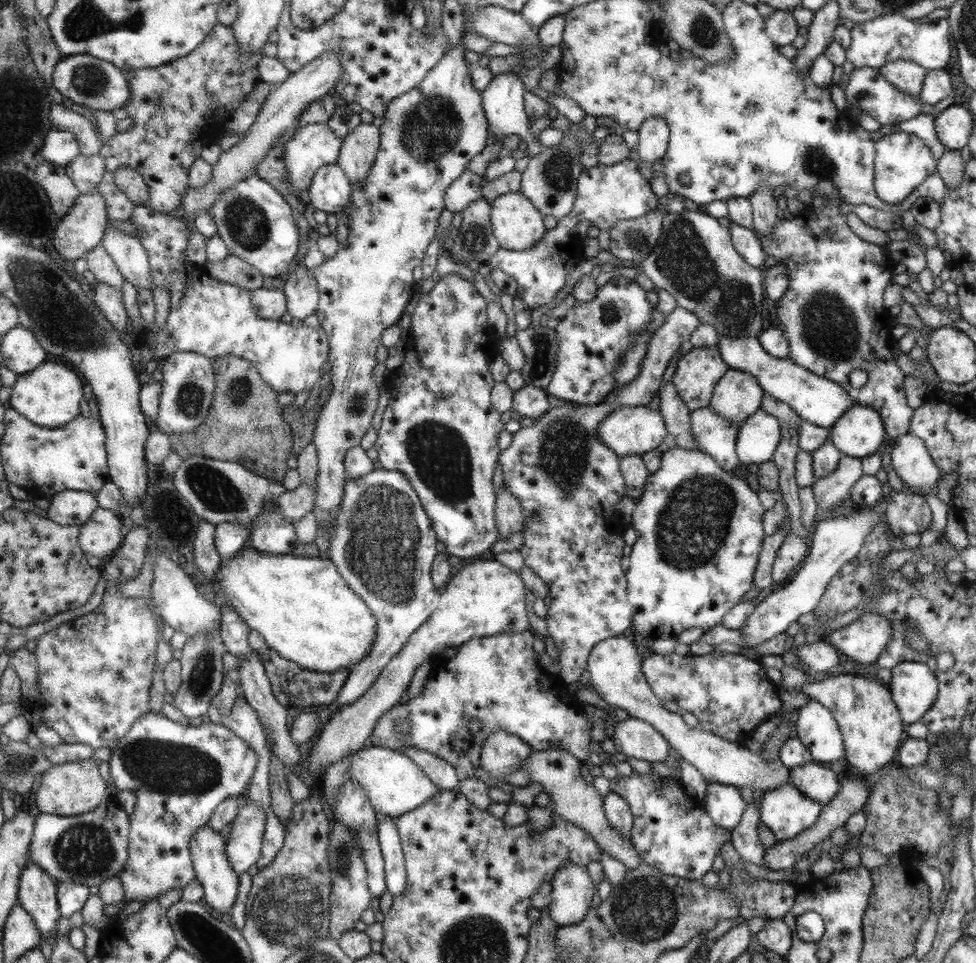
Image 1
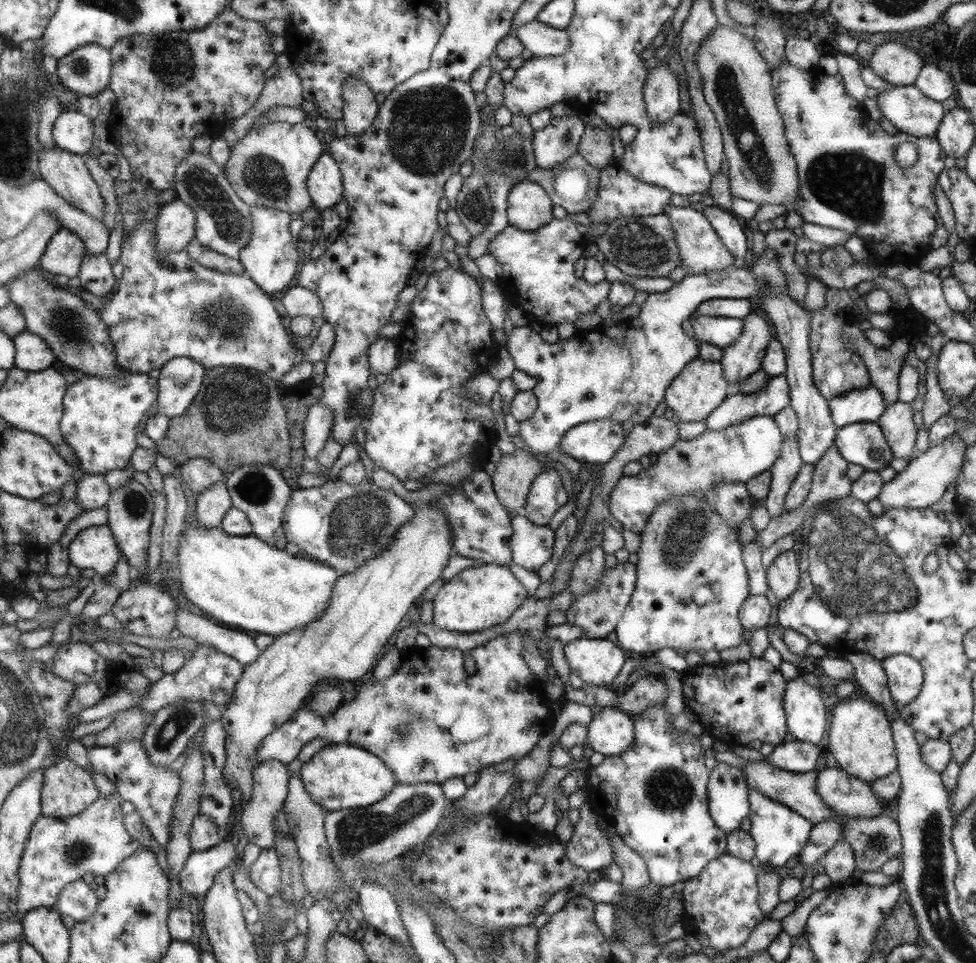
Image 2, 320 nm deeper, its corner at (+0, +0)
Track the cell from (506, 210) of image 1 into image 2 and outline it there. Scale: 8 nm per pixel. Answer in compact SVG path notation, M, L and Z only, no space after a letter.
M519 181L509 188L507 200L508 224L532 231L551 222L551 202L537 183Z

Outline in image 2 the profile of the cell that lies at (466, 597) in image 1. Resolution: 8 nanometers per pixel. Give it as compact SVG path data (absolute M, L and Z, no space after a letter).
M477 562L444 582L432 599L432 623L437 629L474 633L503 624L529 598L529 588L517 580L513 568Z

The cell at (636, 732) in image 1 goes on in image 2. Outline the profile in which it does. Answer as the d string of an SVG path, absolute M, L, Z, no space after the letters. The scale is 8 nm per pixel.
M601 705L586 728L589 746L604 757L618 755L633 742L632 720L615 707Z

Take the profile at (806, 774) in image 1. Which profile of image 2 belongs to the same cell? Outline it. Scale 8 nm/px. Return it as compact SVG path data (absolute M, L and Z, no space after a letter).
M824 768L816 772L816 788L821 800L834 812L850 818L875 818L887 803L878 797L869 782L857 780L845 771Z

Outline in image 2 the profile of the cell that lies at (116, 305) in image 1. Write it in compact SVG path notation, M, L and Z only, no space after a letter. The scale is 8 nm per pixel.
M107 253L85 256L79 277L80 288L88 290L97 297L111 294L119 281L113 274L113 263Z

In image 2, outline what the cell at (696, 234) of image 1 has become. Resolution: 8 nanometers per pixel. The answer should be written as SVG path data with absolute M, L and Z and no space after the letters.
M669 204L662 213L667 217L668 223L675 232L676 244L680 250L680 265L689 268L687 275L718 271L735 265L735 257L725 248L723 241L717 236L715 229L709 224L703 212Z

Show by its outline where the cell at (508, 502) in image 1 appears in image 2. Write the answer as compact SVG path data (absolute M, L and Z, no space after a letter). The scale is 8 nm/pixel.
M515 447L511 454L502 454L492 474L493 488L511 514L523 511L532 480L541 473L541 463L525 450Z

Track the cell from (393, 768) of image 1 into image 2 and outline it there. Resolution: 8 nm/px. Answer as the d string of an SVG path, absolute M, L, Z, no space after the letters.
M329 744L302 765L300 777L311 798L326 812L369 806L383 800L397 784L381 757L356 745Z

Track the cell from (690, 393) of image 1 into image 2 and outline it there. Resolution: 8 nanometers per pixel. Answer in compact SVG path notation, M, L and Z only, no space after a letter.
M692 360L675 379L665 392L665 404L671 410L674 419L679 422L699 422L708 419L709 415L715 411L727 399L731 392L728 381L725 380L723 366L720 362Z

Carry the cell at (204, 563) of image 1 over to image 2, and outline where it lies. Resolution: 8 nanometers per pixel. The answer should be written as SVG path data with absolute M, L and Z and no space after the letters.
M225 481L215 483L197 494L197 525L207 530L222 528L225 515L233 506L228 484Z

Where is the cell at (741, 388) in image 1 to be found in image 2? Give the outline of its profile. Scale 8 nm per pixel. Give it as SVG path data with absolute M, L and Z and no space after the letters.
M754 310L743 318L740 335L727 347L722 349L720 364L723 366L725 380L731 390L735 390L739 380L746 379L761 370L768 343L772 340L769 324L764 316Z

